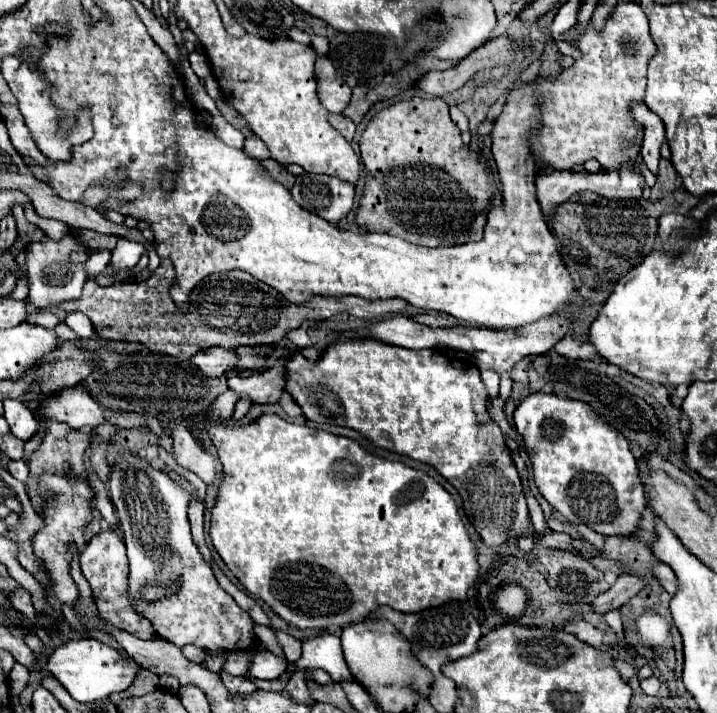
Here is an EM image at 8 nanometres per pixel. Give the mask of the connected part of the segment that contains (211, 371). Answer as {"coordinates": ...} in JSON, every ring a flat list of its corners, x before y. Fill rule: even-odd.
{"coordinates":[[208,348,198,352,196,356,190,358,196,366,200,366,204,376,224,376,226,372,234,370,238,358,236,358,236,350,224,350,224,348]]}

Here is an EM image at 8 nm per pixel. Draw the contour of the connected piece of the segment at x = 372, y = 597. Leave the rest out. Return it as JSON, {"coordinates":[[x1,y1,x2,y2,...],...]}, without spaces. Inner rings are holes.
{"coordinates":[[264,412,258,420,246,426,224,426,214,424,208,428,208,436,218,450,224,478,220,482,216,504,212,508,210,518,210,540,230,568,230,572,238,578,238,582,256,598,262,598,282,620,290,622,296,628,314,628,314,630,332,630,342,628,344,624,354,624,364,620,370,612,380,606,390,606,400,612,420,612,426,608,442,606,450,600,466,600,468,588,478,578,478,558,472,540,466,534,466,528,460,520,458,508,452,496,428,474,414,470,402,462,390,462,380,456,368,454,354,440,344,436,334,436,324,430,298,426,286,422,278,414]]}

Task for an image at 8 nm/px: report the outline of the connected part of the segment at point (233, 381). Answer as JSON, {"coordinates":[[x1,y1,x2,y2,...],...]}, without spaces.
{"coordinates":[[276,362,274,368,254,376,230,376,228,388,242,396,250,396,254,404,274,404,286,394,286,364]]}

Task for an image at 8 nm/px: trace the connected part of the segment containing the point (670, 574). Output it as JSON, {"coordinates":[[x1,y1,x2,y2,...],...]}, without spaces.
{"coordinates":[[658,564,656,568,654,568,654,578,666,588,666,592,668,594,676,594,676,590,678,590,678,580,676,580,676,574,674,574,674,570,668,566,668,564]]}

